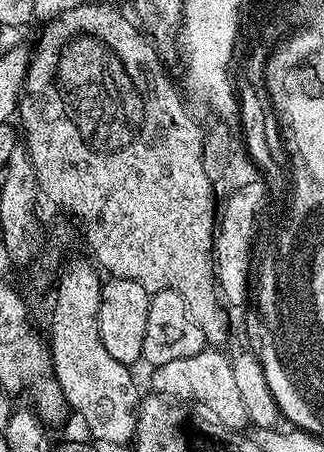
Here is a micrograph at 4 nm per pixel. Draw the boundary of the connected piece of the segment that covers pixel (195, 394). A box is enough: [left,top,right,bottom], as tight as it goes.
[150,348,247,431]

